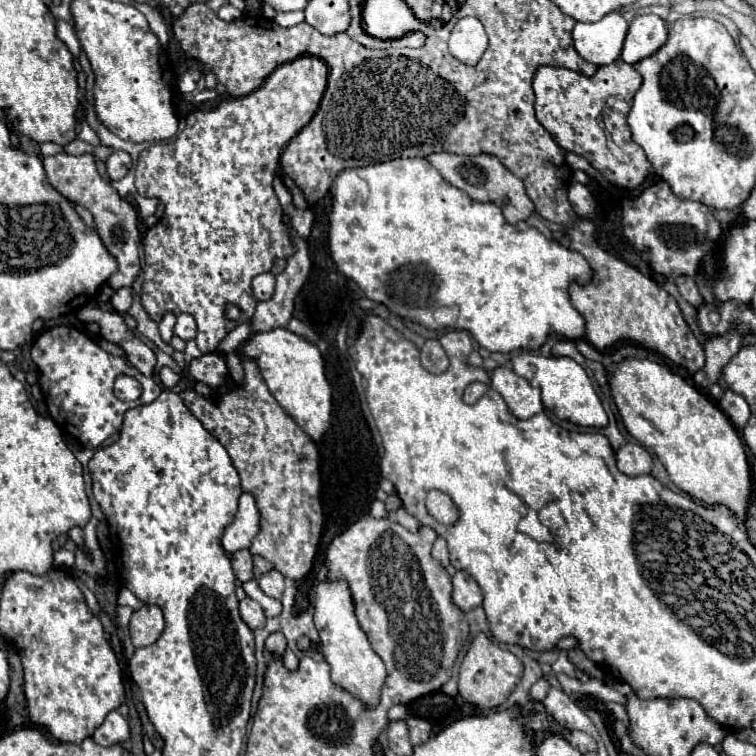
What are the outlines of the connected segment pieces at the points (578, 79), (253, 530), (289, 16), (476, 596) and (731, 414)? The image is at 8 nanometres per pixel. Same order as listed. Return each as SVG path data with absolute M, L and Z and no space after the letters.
M616 60L608 66L600 66L594 76L582 76L568 68L540 66L534 76L536 118L564 150L584 156L610 184L614 184L618 188L638 188L646 180L646 174L652 172L652 166L646 160L644 150L632 142L630 130L626 124L626 116L632 106L632 98L640 84L642 84L640 74L622 60Z
M244 492L238 504L240 510L236 512L234 522L224 530L224 538L222 538L222 546L228 554L248 548L254 536L260 532L260 510L256 506L254 496Z
M276 10L276 16L274 16L274 22L278 26L296 26L300 22L304 22L304 12L296 10L296 12L282 12L282 10Z
M456 572L452 576L452 586L454 586L452 600L462 612L468 612L468 610L482 604L482 590L480 590L478 582L470 574Z
M726 388L718 404L728 414L728 418L734 422L736 428L742 430L748 424L748 420L750 420L750 408L748 408L748 402L740 394L736 394L730 388Z

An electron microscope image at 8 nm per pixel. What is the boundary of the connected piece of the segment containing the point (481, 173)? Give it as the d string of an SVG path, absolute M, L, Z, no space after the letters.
M438 152L438 154L428 154L426 160L442 174L442 178L446 182L464 190L472 200L496 204L502 210L508 224L518 224L522 220L528 220L534 214L534 204L530 202L522 180L518 176L514 176L496 156L490 156L490 154L458 156L458 154Z

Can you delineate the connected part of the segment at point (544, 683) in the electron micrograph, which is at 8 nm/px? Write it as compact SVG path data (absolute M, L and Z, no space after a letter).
M540 678L540 680L538 680L534 686L532 686L530 696L532 696L532 700L544 700L544 696L548 694L548 690L550 690L548 680L546 680L546 678Z

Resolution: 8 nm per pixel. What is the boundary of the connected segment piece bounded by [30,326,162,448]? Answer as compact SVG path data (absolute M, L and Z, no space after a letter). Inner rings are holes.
M56 326L42 332L34 342L30 356L40 370L40 386L48 402L52 420L60 428L76 436L86 448L98 448L106 438L118 432L122 426L122 416L128 408L152 404L162 392L162 388L152 378L142 376L124 358L112 356L102 350L98 342L94 342L78 328ZM120 374L138 378L138 382L142 384L142 396L136 402L128 404L114 396L114 380Z

